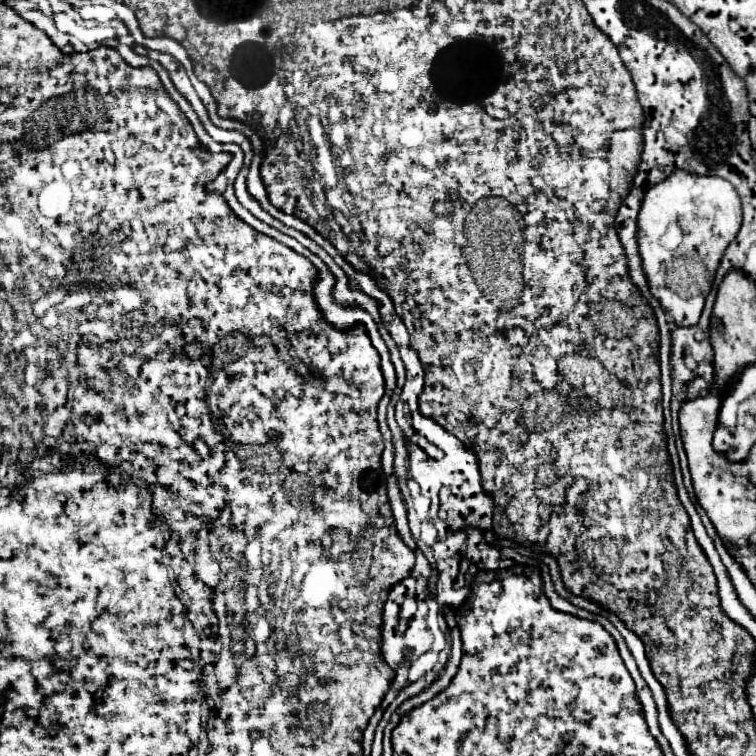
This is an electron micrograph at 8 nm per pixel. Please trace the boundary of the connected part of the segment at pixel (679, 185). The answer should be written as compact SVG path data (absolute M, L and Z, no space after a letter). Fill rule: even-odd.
M675 170L663 182L659 182L647 190L641 210L639 210L639 216L637 216L639 256L641 256L643 274L647 278L651 294L671 314L675 326L695 326L699 322L699 316L705 306L705 298L711 292L715 270L719 268L719 262L721 262L727 246L735 240L739 228L741 228L741 202L739 202L735 188L723 178L697 176L697 174L689 174L683 170ZM673 222L677 222L683 230L683 242L679 244L677 250L669 252L659 244L659 238L665 234L667 226Z

